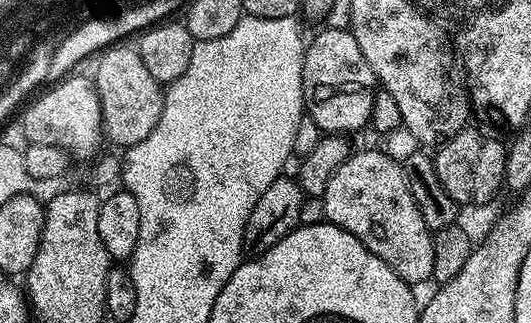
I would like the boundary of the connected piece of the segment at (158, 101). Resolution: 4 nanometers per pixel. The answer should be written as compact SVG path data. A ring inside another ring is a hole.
M114 44L96 59L97 78L95 77L104 137L108 141L110 138L120 148L139 144L139 140L147 140L147 136L151 136L151 128L159 124L165 103L162 83L157 82L151 72L147 72L147 64L143 64L140 49L133 47L132 50L125 45L129 44Z

